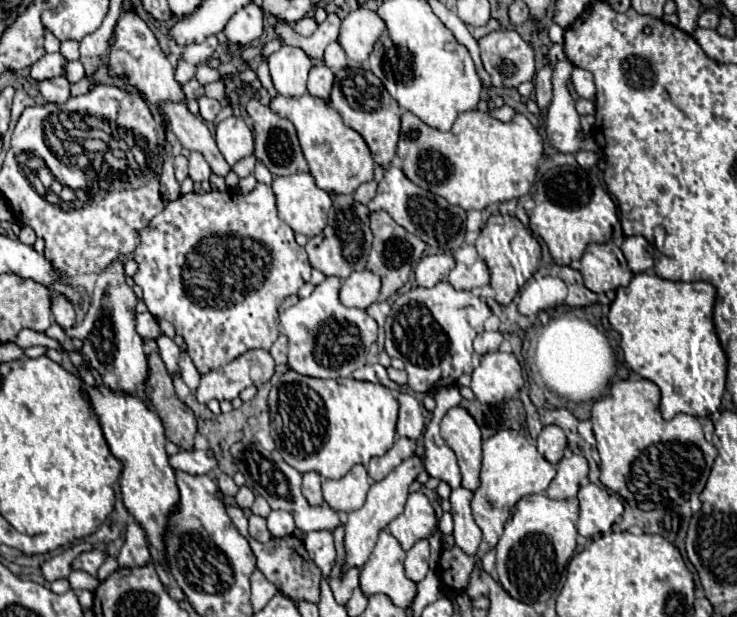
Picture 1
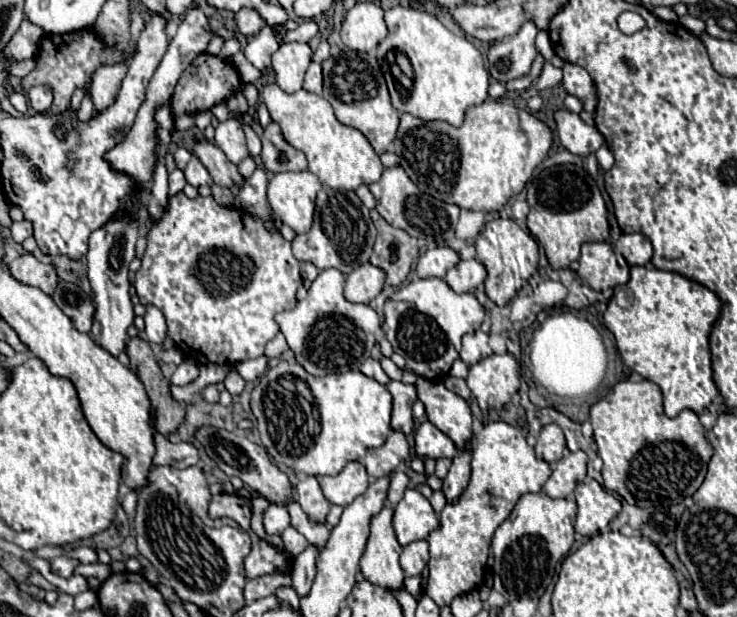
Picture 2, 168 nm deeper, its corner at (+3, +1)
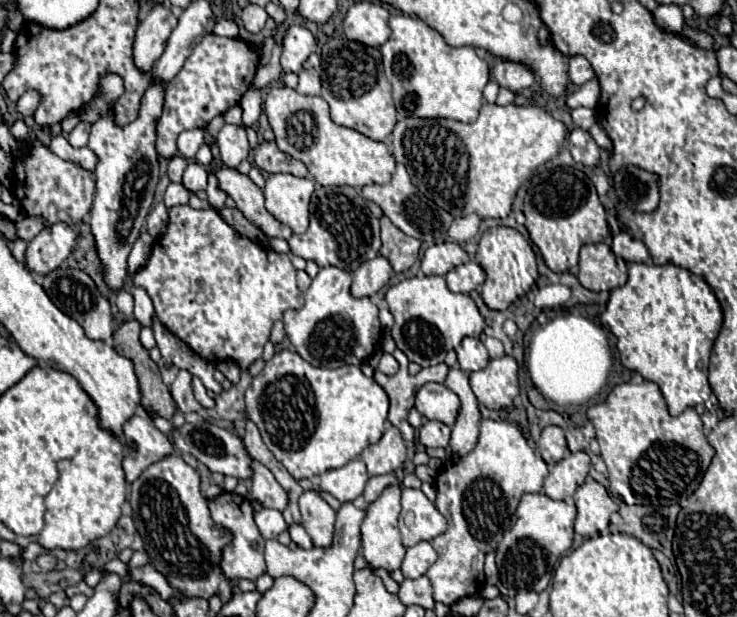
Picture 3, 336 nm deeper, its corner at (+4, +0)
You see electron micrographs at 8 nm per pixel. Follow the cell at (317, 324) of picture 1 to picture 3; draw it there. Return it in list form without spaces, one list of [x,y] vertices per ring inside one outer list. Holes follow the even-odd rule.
[[[336,266],[320,268],[320,272],[312,280],[308,292],[304,294],[304,306],[296,312],[284,312],[282,322],[284,322],[288,340],[292,342],[296,352],[316,368],[340,368],[340,366],[348,366],[348,364],[360,366],[362,362],[366,362],[372,356],[372,352],[380,344],[382,330],[380,330],[380,322],[378,322],[378,308],[376,308],[376,304],[370,302],[370,298],[352,298],[350,282],[352,282],[350,274]]]

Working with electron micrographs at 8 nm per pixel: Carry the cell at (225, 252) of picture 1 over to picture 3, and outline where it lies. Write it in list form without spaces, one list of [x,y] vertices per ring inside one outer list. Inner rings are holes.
[[[188,204],[170,208],[168,230],[154,242],[146,266],[134,274],[134,286],[148,292],[158,320],[200,358],[212,364],[234,360],[242,370],[248,370],[248,366],[262,356],[272,324],[282,320],[284,310],[300,308],[304,304],[302,292],[296,286],[296,268],[288,254],[274,252],[272,248],[238,234],[214,208],[194,210]]]

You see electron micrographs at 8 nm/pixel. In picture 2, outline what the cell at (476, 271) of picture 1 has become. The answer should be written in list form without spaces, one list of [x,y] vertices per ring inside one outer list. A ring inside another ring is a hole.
[[[459,261],[449,273],[445,275],[445,281],[455,293],[473,293],[477,285],[481,285],[487,277],[485,267],[479,261]]]

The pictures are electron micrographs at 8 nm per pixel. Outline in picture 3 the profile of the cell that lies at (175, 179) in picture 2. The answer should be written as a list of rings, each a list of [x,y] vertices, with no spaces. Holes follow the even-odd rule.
[[[170,182],[166,194],[164,194],[164,204],[166,208],[172,208],[176,204],[188,204],[190,192],[180,184],[180,182]]]

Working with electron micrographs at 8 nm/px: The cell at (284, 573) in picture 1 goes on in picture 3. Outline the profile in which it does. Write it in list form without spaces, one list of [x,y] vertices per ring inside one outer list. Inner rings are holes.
[[[222,492],[220,496],[216,496],[214,500],[210,500],[208,504],[212,508],[212,520],[218,522],[220,526],[224,526],[226,530],[230,530],[234,534],[234,540],[222,550],[222,570],[226,574],[226,578],[230,580],[256,580],[262,574],[266,574],[266,566],[264,566],[264,538],[258,532],[258,526],[252,520],[252,504],[234,494],[234,492]]]

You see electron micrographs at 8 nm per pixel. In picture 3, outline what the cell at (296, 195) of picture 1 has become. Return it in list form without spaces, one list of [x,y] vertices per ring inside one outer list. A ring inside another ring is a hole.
[[[270,174],[264,188],[266,210],[290,226],[294,234],[308,228],[308,204],[314,192],[314,180],[296,178],[292,174]]]

